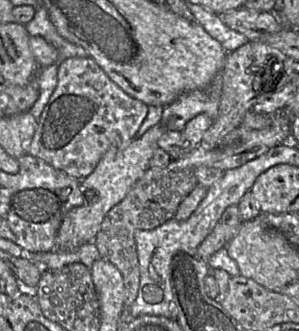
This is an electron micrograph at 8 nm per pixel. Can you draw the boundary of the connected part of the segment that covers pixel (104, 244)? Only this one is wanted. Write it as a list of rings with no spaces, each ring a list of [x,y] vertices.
[[[183,170],[169,173],[148,184],[134,185],[122,201],[115,205],[105,216],[100,230],[93,243],[99,251],[99,258],[114,264],[122,273],[125,285],[125,308],[129,308],[138,296],[140,287],[139,260],[136,249],[134,233],[136,230],[153,230],[174,218],[180,203],[199,184],[193,170]]]

